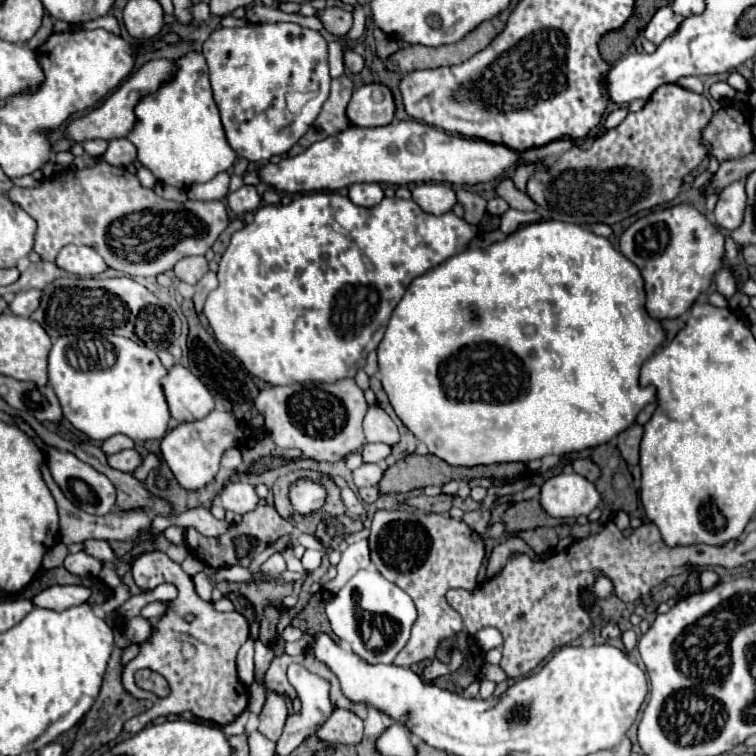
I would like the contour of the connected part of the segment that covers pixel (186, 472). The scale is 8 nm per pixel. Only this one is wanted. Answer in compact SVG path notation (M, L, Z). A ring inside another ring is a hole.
M216 409L210 415L206 415L206 419L194 423L180 423L176 429L168 431L160 443L160 453L162 459L168 463L168 467L172 469L180 487L196 491L214 481L220 469L222 453L238 445L238 435L240 429L238 423L234 423L234 417L228 411Z

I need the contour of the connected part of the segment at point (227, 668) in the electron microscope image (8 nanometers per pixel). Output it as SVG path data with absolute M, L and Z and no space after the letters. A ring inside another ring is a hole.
M152 551L140 555L132 565L132 575L136 585L142 587L144 593L154 591L162 583L172 583L178 589L178 597L166 603L168 609L158 619L152 635L144 643L140 643L140 653L126 665L126 671L122 671L124 689L136 699L150 699L154 703L152 709L128 719L124 723L124 729L128 733L138 733L160 715L184 711L192 711L194 717L212 721L222 727L232 723L248 707L248 691L246 687L242 687L236 675L236 653L248 639L248 621L244 619L244 615L236 611L216 611L212 601L200 599L194 589L192 577L184 573L176 561L168 559L166 553ZM186 615L194 615L194 621L184 621ZM138 669L152 669L160 673L170 685L170 695L158 697L140 689L134 679L134 673Z

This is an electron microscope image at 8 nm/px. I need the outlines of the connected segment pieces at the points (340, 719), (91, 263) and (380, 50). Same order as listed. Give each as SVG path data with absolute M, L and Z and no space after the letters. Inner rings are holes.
M334 709L330 719L318 729L318 737L328 743L360 743L362 719L352 711Z
M78 245L62 247L62 251L56 257L56 265L78 277L98 275L108 269L106 261L102 259L102 255L98 255L98 251L94 251L92 247L78 247Z
M374 29L374 39L376 39L376 55L378 55L378 59L386 61L392 53L398 51L398 41L396 41L396 37L386 35L386 33L382 33L380 29Z

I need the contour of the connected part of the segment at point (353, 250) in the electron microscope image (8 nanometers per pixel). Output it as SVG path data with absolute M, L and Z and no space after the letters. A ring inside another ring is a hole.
M326 191L324 193L306 193L306 195L296 197L288 205L262 205L256 211L254 221L250 225L246 225L242 231L236 231L232 235L232 241L230 241L228 249L224 251L220 267L218 267L220 285L208 295L206 305L204 305L204 315L206 315L206 319L208 319L208 323L214 331L216 341L228 353L236 355L238 361L252 375L260 377L262 381L268 381L272 385L290 385L290 383L304 383L304 381L338 381L338 379L344 379L344 377L354 377L356 371L360 367L364 367L366 353L374 351L378 347L378 343L382 341L386 325L390 321L390 315L392 315L394 307L398 305L398 299L402 299L406 287L412 283L412 279L426 273L430 267L442 263L444 259L464 251L468 241L476 235L478 235L478 227L470 227L464 219L456 217L454 213L446 213L446 215L436 217L436 215L430 215L430 213L422 213L422 209L412 199L398 199L398 197L386 197L374 209L356 207L346 195L332 193L332 191L328 191L328 193ZM340 229L348 231L352 235L352 241L346 239ZM362 255L370 259L372 269L366 267Z

